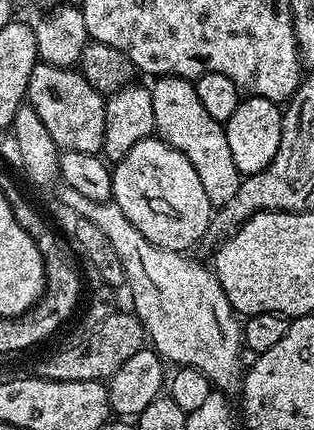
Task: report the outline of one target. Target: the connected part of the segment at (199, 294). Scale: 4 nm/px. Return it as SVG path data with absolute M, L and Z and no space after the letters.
M62 185L59 186L58 199L70 211L78 214L79 220L96 225L108 241L112 241L112 249L116 249L116 257L124 265L126 274L125 286L130 287L130 299L134 302L132 306L133 314L138 316L142 323L145 334L148 336L148 343L153 350L162 356L167 364L174 363L178 367L191 367L200 369L204 377L219 392L231 393L238 387L238 358L244 355L244 344L242 342L242 323L236 314L234 306L228 301L224 289L220 285L217 275L209 266L202 263L193 263L189 254L180 251L169 251L160 249L124 217L124 213L114 202L97 203L88 201L84 193L79 193L77 189Z

